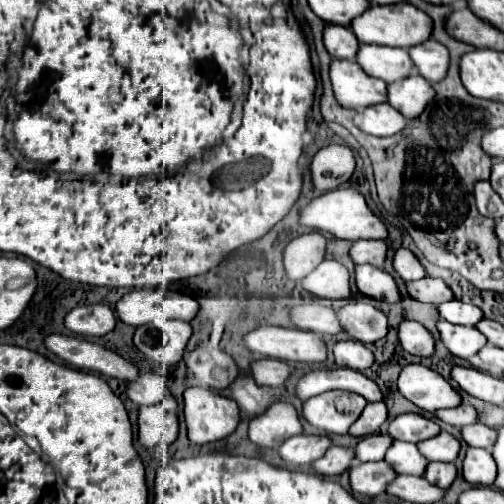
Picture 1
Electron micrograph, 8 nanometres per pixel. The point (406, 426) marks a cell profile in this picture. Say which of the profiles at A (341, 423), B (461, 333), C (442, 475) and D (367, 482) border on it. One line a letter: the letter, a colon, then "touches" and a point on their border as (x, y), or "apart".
A: apart
B: apart
C: apart
D: apart

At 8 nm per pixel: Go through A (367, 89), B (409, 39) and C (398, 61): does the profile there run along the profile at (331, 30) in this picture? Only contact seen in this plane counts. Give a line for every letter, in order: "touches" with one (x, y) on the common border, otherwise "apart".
A: touches (344, 59)
B: touches (354, 34)
C: touches (357, 52)

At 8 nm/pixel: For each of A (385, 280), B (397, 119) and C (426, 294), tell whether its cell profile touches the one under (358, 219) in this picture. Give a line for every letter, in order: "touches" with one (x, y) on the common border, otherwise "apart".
A: apart
B: apart
C: apart

